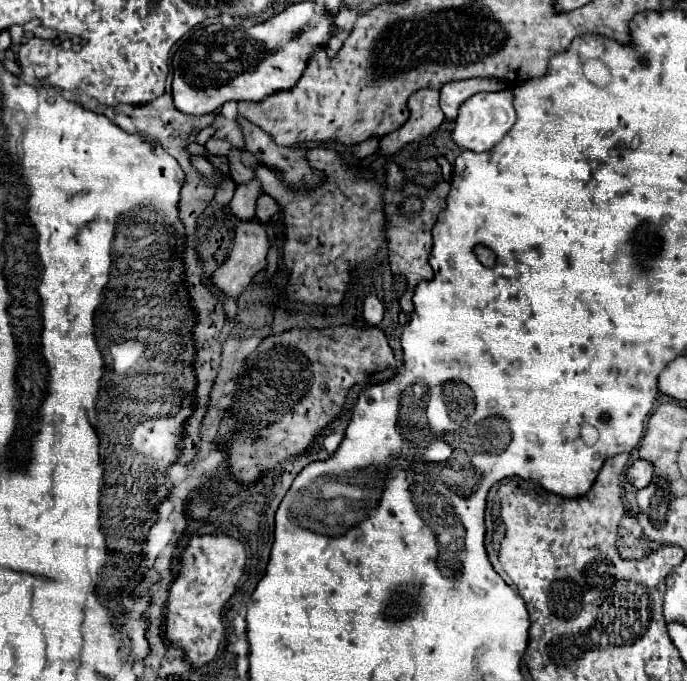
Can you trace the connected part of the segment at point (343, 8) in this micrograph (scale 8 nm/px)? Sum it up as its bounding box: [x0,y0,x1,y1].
[336,3,357,31]

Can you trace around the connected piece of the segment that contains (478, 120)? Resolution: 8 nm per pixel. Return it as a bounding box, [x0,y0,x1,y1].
[451,90,515,152]

